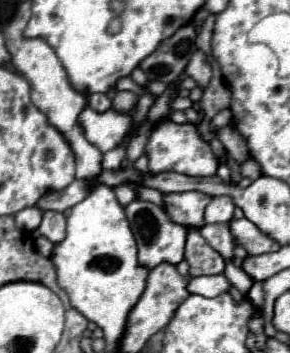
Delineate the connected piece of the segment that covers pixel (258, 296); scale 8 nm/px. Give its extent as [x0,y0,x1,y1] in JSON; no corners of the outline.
[247,281,263,307]

